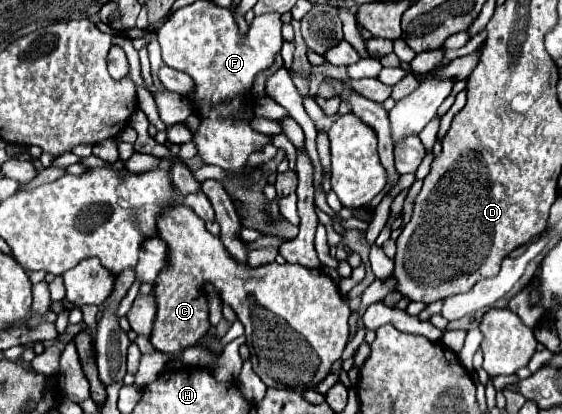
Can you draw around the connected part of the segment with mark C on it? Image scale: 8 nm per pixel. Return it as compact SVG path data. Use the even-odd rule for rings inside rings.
M181 206L177 212L169 212L165 220L161 220L161 240L169 244L169 268L159 276L155 284L155 298L157 298L157 318L151 334L151 344L165 354L177 354L187 346L193 346L201 340L211 327L209 322L208 302L203 291L203 284L211 282L215 288L219 288L219 296L225 304L229 304L237 318L245 326L247 346L251 350L251 364L255 374L265 382L265 386L271 388L289 388L303 392L307 388L315 388L329 372L331 364L341 358L345 344L349 340L349 316L351 310L343 302L339 288L331 276L327 276L319 268L305 268L301 264L277 264L271 262L267 266L249 268L241 266L235 260L231 260L229 252L225 252L225 246L221 240L205 230L205 222L195 214L189 212L189 208Z

